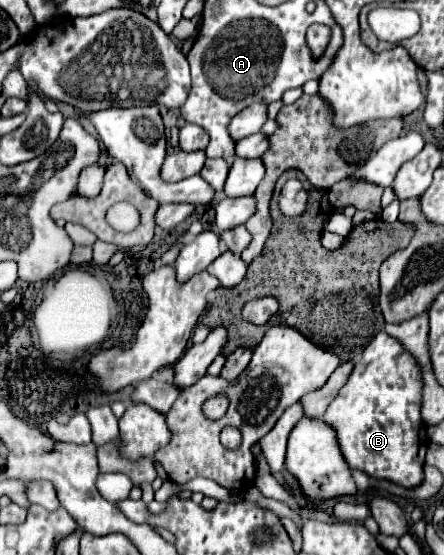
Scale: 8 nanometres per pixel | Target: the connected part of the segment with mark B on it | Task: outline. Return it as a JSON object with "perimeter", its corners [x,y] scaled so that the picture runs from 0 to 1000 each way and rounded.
{"perimeter":[[[865,598],[829,620],[815,641],[797,652],[784,688],[770,695],[761,717],[739,732],[725,757],[757,775],[766,814],[775,818],[788,847],[815,847],[838,861],[874,865],[910,879],[937,879],[955,868],[950,843],[964,796],[959,768],[946,750],[946,663],[932,645]]]}

